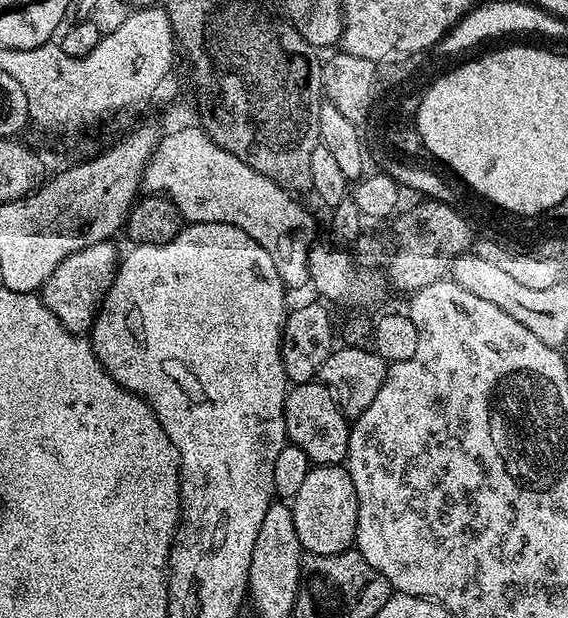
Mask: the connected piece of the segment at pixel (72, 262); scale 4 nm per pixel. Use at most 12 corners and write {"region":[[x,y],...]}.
{"region":[[111,241],[69,255],[42,287],[43,305],[86,334],[121,260]]}

